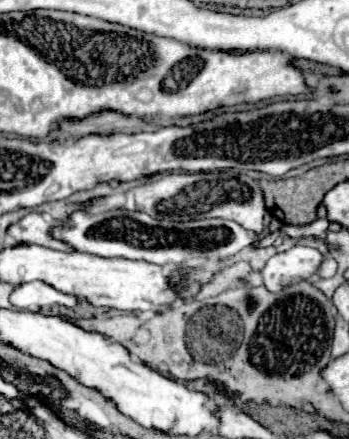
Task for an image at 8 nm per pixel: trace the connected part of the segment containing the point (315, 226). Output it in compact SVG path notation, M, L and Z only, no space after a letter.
M315 219L311 223L303 225L289 225L281 223L281 235L287 235L291 239L315 239L315 241L325 241L327 239L327 229L329 221L327 219Z

